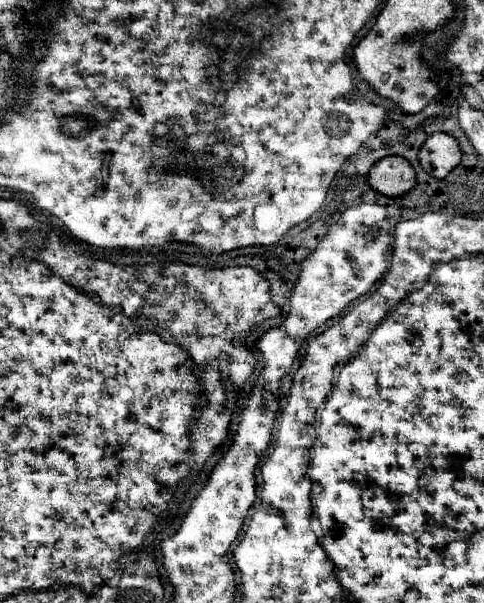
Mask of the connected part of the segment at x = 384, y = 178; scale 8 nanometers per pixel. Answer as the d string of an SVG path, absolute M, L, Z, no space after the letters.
M397 155L383 157L381 161L377 161L371 167L367 179L375 191L379 191L387 197L401 197L407 191L411 191L417 183L415 171L409 165L409 161L405 157L397 157Z

